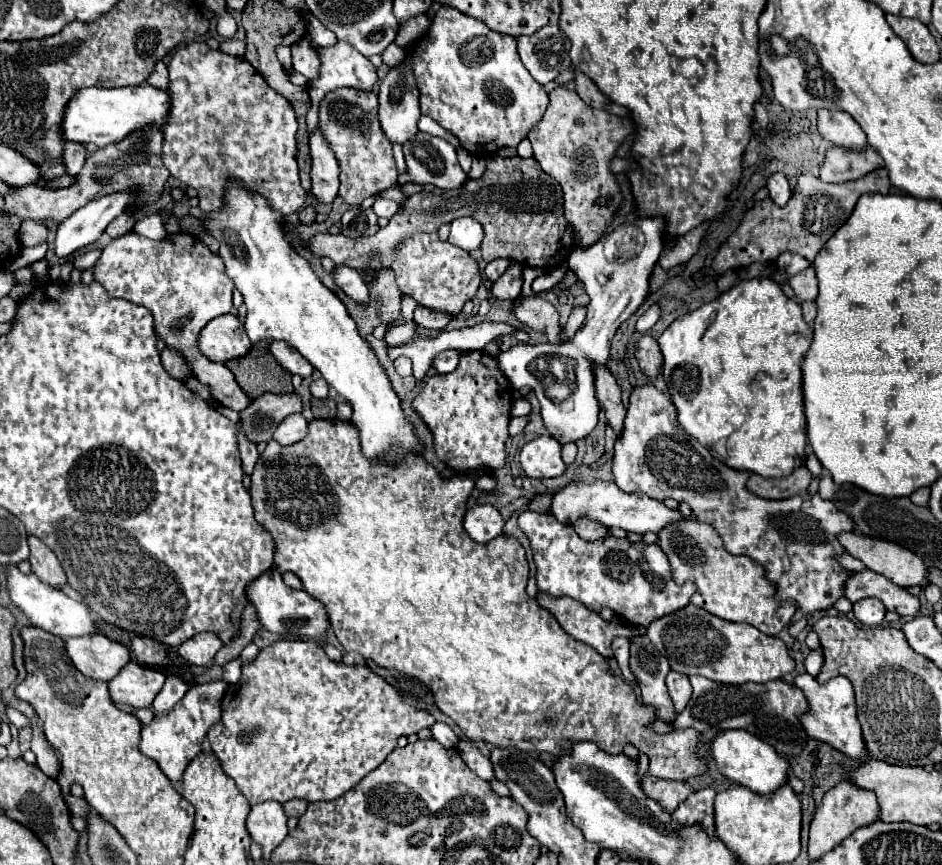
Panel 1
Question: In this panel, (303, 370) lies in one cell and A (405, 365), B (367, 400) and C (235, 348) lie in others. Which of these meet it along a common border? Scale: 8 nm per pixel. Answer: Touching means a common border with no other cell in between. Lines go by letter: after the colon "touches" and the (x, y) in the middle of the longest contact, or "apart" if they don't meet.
A: apart
B: touches (295, 349)
C: apart

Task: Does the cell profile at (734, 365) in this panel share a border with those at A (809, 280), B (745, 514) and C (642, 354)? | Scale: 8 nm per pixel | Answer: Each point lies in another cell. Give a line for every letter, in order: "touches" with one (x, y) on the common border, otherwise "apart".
A: touches (774, 279)
B: touches (701, 442)
C: touches (662, 355)

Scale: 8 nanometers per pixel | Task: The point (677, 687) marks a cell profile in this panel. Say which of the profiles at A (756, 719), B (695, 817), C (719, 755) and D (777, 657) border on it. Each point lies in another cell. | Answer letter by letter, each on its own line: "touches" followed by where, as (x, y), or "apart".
A: touches (690, 697)
B: apart
C: apart
D: touches (680, 672)

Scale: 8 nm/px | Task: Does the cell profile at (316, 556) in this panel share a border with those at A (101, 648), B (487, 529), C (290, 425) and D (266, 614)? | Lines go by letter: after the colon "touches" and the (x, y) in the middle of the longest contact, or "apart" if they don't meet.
A: apart
B: touches (472, 537)
C: touches (296, 441)
D: touches (321, 603)

